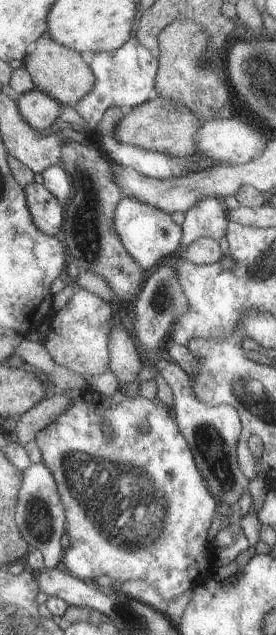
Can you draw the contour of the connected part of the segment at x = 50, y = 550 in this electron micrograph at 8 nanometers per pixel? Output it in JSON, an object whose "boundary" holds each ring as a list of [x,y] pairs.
{"boundary":[[[33,463],[23,472],[24,482],[19,494],[17,508],[17,523],[21,536],[28,542],[31,550],[37,549],[43,555],[44,566],[48,569],[55,568],[61,558],[65,556],[65,550],[61,546],[61,536],[65,532],[65,504],[61,504],[59,498],[58,481],[54,473],[44,463]]]}

